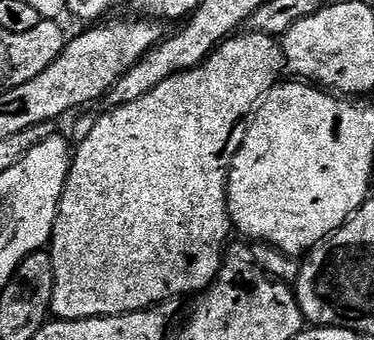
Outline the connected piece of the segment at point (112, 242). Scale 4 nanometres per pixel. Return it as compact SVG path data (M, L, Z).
M250 30L249 35L241 35L242 33L234 34L232 37L226 38L224 43L218 43L216 47L210 51L209 56L205 58L204 63L199 67L193 67L190 71L184 71L178 75L172 75L164 79L159 85L155 85L155 89L151 89L143 97L139 97L139 101L131 101L122 107L115 107L106 110L106 115L103 114L98 118L95 129L91 129L91 133L87 136L87 141L76 144L75 150L71 155L69 164L69 176L65 182L65 188L61 194L61 204L57 210L57 220L53 226L53 238L48 244L47 250L53 259L53 296L51 297L51 311L58 320L64 321L67 319L106 319L109 315L130 315L133 311L147 311L156 308L157 303L165 303L168 299L177 299L180 295L193 295L205 290L213 283L213 279L219 273L223 252L226 250L227 244L230 242L229 231L231 232L231 220L229 217L229 168L233 166L233 158L235 153L241 148L241 142L245 136L245 131L249 128L250 122L255 114L255 108L260 104L261 100L269 94L269 90L277 86L282 78L281 71L286 70L285 52L282 44L278 42L272 35L264 35L255 30Z

